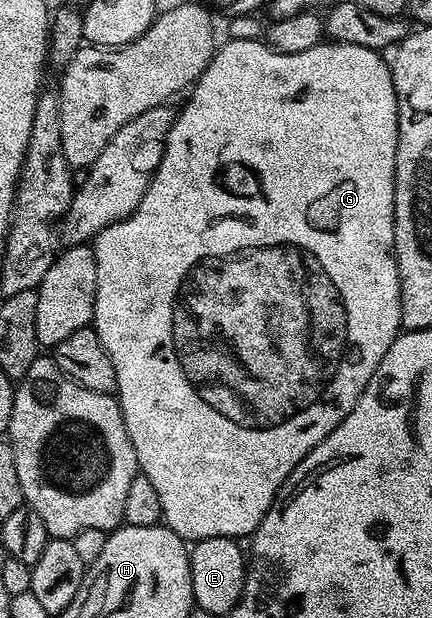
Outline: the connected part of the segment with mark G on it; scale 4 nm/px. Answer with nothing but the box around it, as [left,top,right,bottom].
[92,39,402,543]

